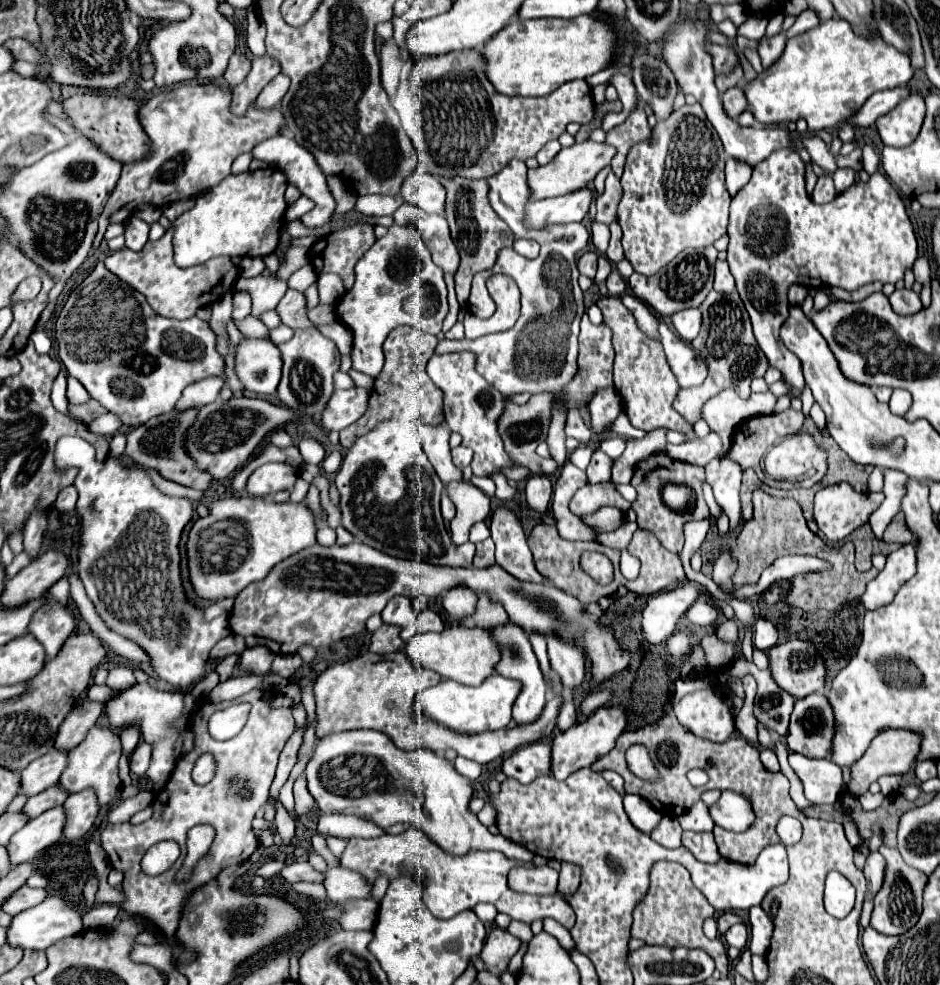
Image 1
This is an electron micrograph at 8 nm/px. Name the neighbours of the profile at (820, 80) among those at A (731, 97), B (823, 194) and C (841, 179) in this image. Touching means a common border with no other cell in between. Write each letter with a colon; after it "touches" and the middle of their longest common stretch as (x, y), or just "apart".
A: touches (744, 96)
B: apart
C: apart

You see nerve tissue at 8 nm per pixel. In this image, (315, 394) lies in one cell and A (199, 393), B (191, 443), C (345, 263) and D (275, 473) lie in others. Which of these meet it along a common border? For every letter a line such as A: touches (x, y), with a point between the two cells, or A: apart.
A: apart
B: touches (288, 408)
C: apart
D: apart

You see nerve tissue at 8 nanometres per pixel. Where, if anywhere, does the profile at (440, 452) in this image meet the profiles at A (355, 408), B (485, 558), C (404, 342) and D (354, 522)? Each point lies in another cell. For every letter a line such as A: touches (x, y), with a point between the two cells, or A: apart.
A: apart
B: apart
C: touches (433, 424)
D: touches (431, 465)

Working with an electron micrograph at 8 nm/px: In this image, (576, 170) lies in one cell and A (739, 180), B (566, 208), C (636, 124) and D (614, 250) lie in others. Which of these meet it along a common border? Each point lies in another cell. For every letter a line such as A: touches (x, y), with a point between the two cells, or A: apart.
A: apart
B: touches (557, 196)
C: touches (614, 148)
D: apart

